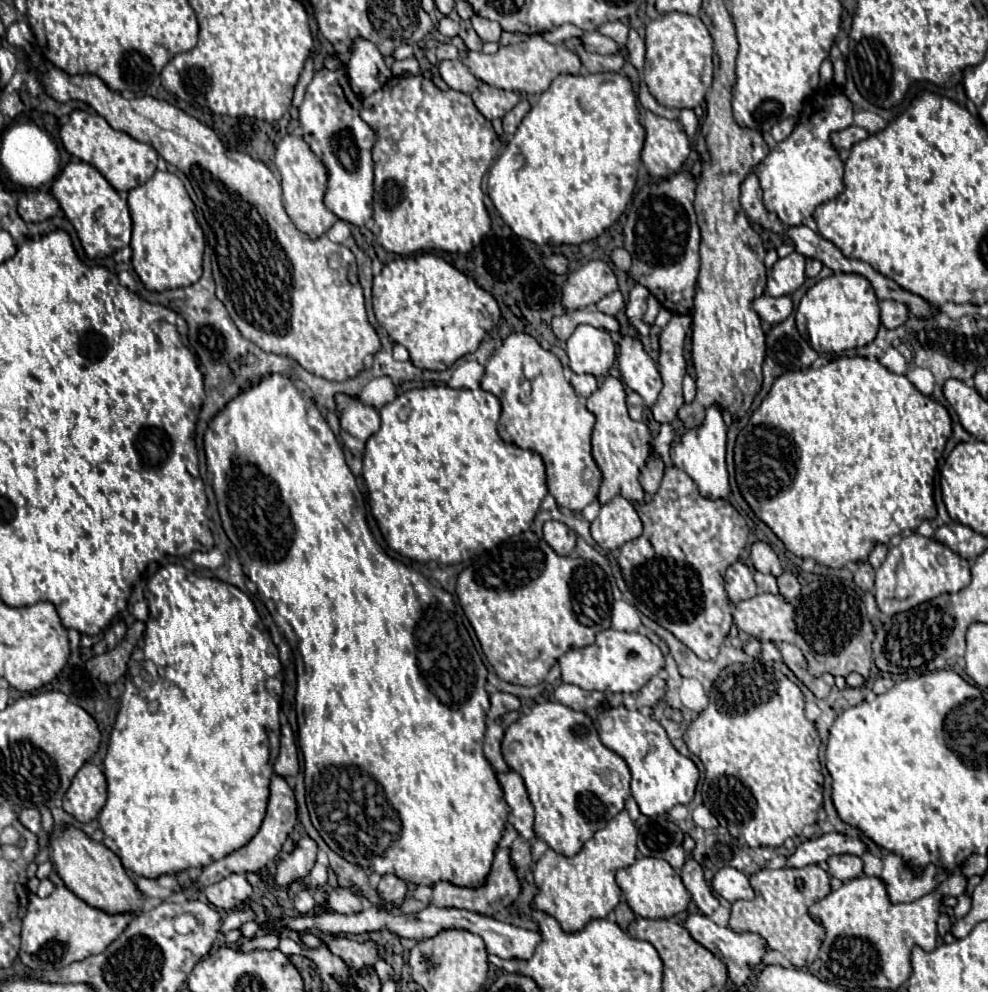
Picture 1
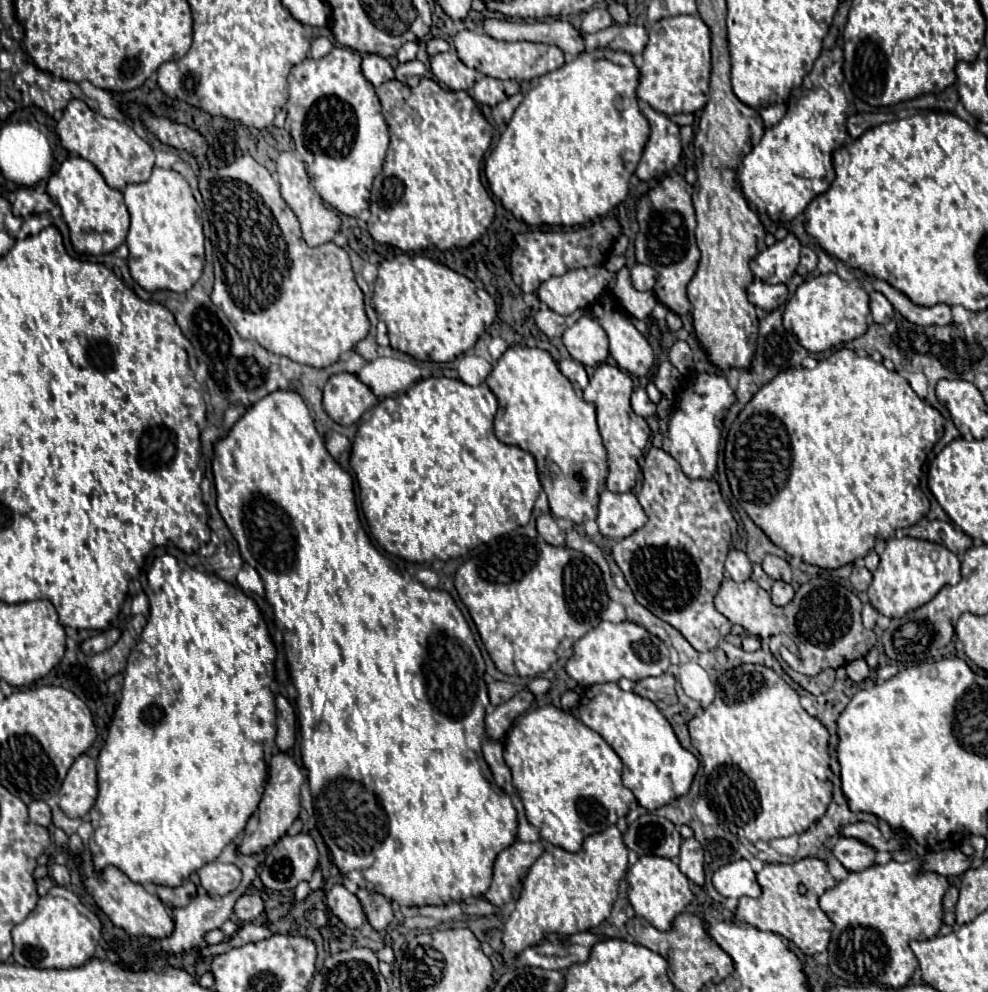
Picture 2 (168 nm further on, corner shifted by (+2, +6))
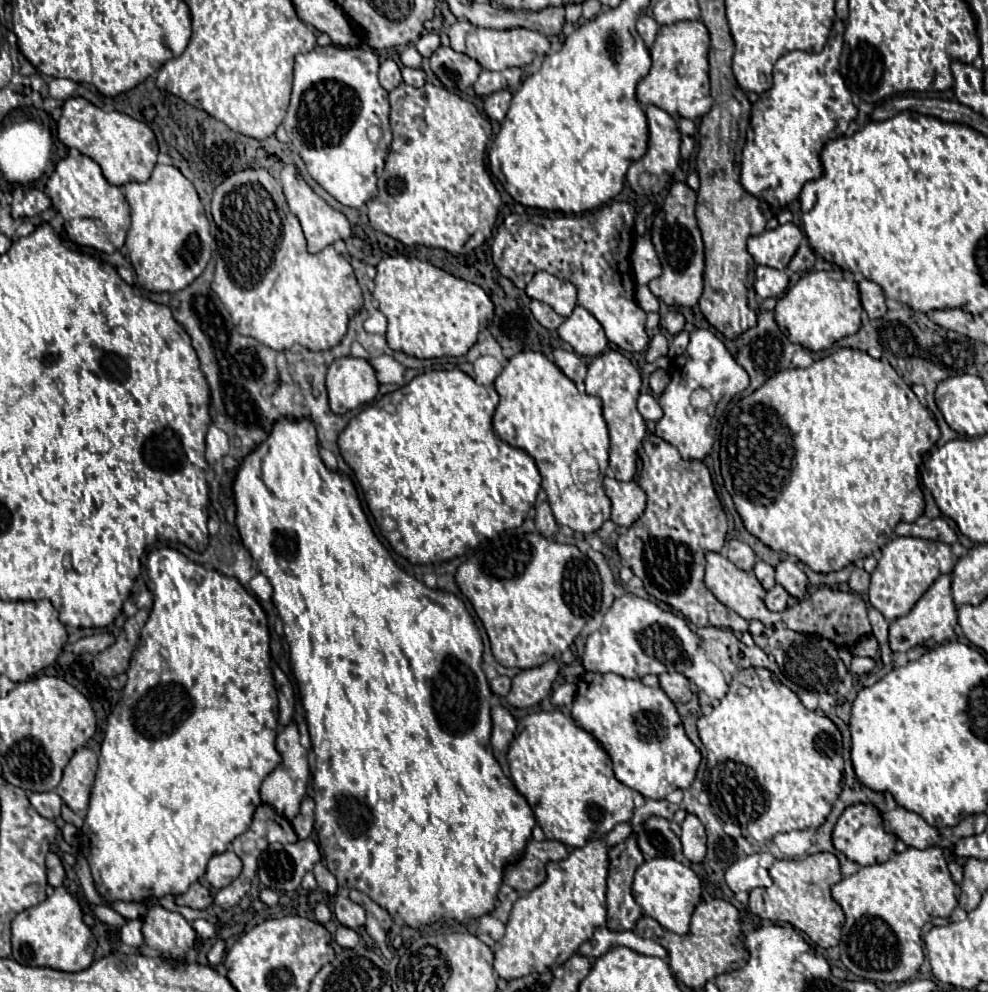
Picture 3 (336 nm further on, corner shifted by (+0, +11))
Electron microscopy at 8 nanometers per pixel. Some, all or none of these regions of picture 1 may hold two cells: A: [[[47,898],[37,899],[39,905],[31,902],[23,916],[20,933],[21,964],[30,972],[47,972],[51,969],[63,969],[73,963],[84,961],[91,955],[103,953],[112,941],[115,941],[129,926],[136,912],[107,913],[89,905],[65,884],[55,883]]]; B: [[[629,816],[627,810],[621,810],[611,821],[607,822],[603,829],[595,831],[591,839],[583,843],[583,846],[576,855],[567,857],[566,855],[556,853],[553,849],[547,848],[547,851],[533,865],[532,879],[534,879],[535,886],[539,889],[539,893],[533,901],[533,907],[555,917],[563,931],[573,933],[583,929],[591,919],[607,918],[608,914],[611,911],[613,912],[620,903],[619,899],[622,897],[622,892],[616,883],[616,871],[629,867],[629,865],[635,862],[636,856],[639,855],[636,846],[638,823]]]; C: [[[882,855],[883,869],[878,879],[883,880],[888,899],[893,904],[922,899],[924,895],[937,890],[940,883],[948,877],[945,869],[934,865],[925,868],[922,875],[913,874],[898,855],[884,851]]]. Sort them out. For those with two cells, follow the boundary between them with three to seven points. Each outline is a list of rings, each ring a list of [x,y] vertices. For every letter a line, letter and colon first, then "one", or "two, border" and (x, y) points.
A: one
B: one
C: one

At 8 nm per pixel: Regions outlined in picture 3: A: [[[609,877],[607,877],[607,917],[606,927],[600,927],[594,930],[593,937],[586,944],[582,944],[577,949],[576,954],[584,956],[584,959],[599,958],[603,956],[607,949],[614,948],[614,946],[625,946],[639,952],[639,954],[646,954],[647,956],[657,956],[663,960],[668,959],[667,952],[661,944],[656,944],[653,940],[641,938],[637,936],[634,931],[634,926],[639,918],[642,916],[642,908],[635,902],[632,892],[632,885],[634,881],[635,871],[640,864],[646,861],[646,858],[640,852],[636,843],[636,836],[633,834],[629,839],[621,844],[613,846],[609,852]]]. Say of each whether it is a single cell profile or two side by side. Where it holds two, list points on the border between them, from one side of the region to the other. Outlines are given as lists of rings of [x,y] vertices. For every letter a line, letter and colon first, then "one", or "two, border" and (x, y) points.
A: two, border (605, 927), (614, 930), (630, 929), (633, 931)

